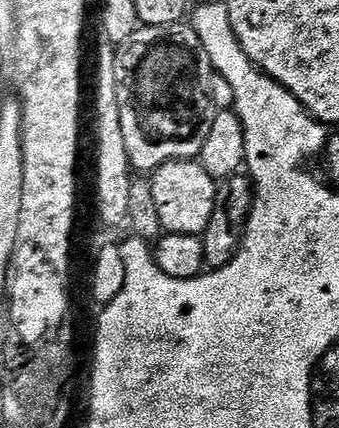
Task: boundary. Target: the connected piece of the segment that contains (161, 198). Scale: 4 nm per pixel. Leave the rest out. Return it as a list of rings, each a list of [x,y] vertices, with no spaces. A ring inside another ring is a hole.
[[[172,161],[164,163],[152,171],[153,182],[148,188],[153,193],[155,212],[159,214],[162,231],[171,234],[205,233],[207,220],[211,220],[211,212],[215,212],[215,196],[217,182],[201,167],[200,161]]]

